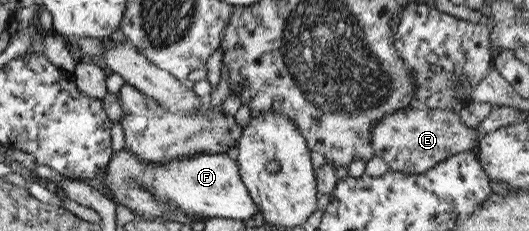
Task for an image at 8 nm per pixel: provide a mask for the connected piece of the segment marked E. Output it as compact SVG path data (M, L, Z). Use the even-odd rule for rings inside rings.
M411 105L376 120L370 132L370 146L373 156L381 158L388 170L405 174L423 174L453 154L474 151L477 146L476 138L477 130L464 125L457 112Z

